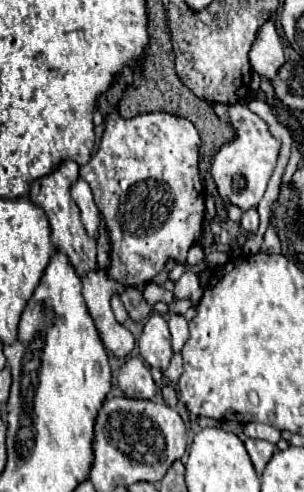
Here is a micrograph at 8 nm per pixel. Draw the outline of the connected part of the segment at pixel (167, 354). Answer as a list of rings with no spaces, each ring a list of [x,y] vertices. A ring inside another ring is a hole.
[[[151,314],[139,336],[139,352],[151,368],[165,370],[173,358],[171,334],[161,314]]]

